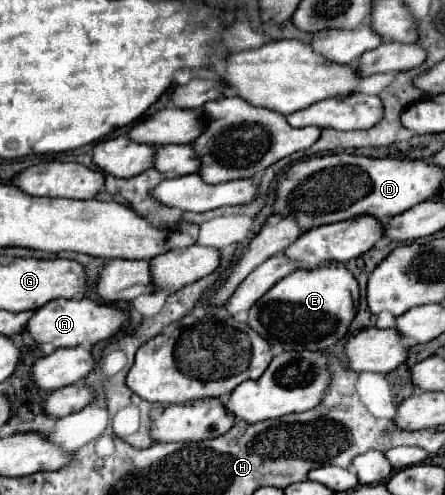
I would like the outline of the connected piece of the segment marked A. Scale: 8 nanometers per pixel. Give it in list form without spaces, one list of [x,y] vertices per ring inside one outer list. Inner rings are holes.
[[[56,298],[44,304],[42,308],[38,308],[28,320],[24,330],[30,334],[34,346],[52,344],[54,348],[72,348],[72,346],[90,348],[92,344],[114,336],[122,326],[126,326],[126,322],[128,322],[128,314],[110,304],[100,304],[90,298],[82,298],[82,300]]]

